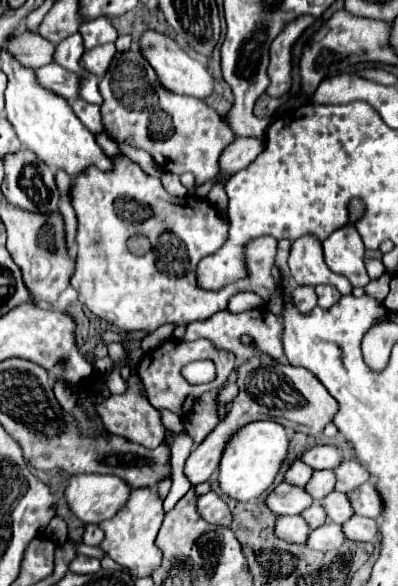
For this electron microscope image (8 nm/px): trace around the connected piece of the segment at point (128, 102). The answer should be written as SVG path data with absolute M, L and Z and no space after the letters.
M138 50L116 52L98 88L104 98L102 120L120 142L146 150L166 172L192 172L196 184L218 174L218 158L236 138L228 122L214 108L206 106L204 100L178 96L162 88L154 68Z

